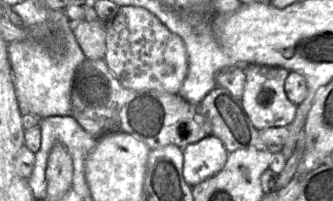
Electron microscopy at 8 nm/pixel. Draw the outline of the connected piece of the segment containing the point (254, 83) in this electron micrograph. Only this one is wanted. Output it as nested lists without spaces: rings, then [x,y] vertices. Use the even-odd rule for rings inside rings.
[[[257,64],[243,66],[246,75],[242,105],[257,130],[270,127],[288,127],[295,118],[297,106],[287,97],[284,84],[290,71],[282,67]]]

